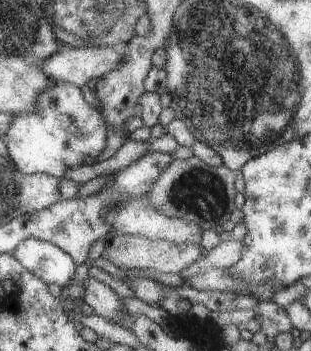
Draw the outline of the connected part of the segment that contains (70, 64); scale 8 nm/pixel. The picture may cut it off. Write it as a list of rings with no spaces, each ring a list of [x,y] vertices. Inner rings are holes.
[[[63,45],[57,54],[40,64],[44,75],[57,82],[81,88],[90,80],[99,80],[120,67],[126,59],[121,47]]]

